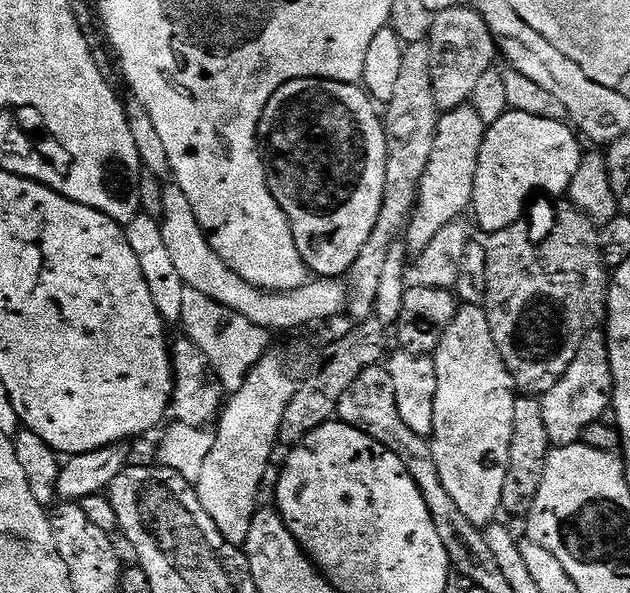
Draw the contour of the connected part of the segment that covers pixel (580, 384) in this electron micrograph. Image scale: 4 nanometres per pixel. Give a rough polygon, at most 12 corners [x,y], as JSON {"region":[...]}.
{"region":[[588,333],[540,406],[549,446],[575,445],[612,404],[608,339]]}

